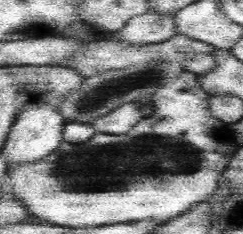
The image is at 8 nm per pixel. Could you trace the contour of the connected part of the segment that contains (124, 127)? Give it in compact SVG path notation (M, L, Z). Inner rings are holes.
M131 102L113 110L113 114L105 114L103 118L91 122L97 134L127 134L143 120L143 106L139 102Z

